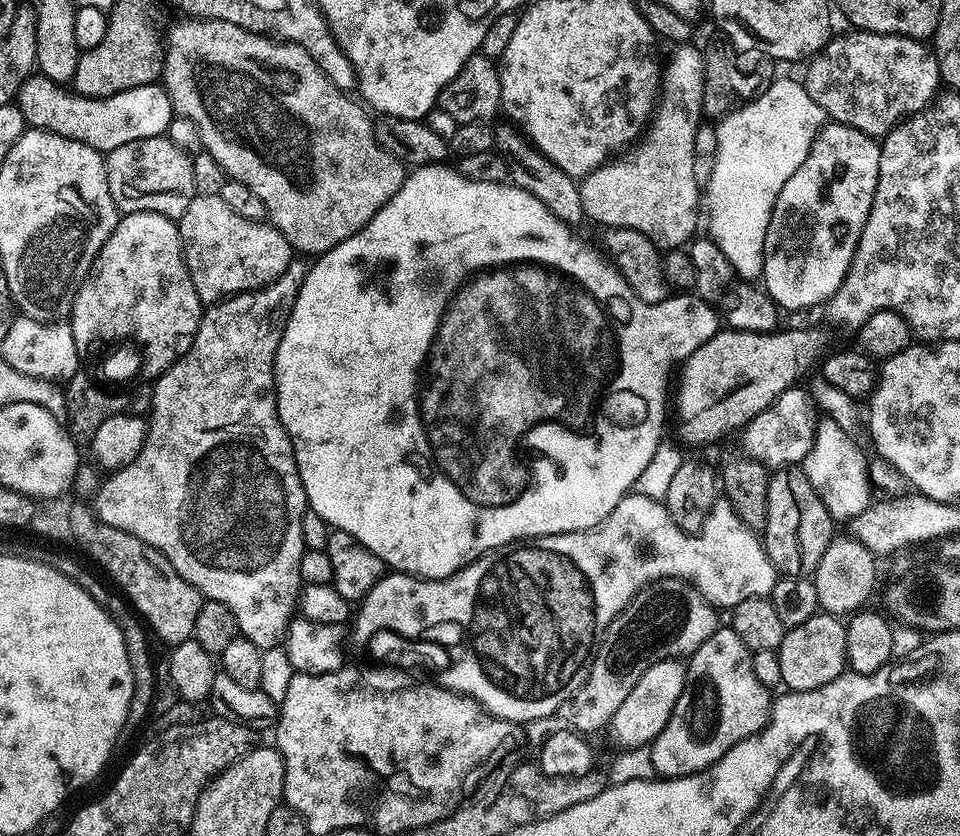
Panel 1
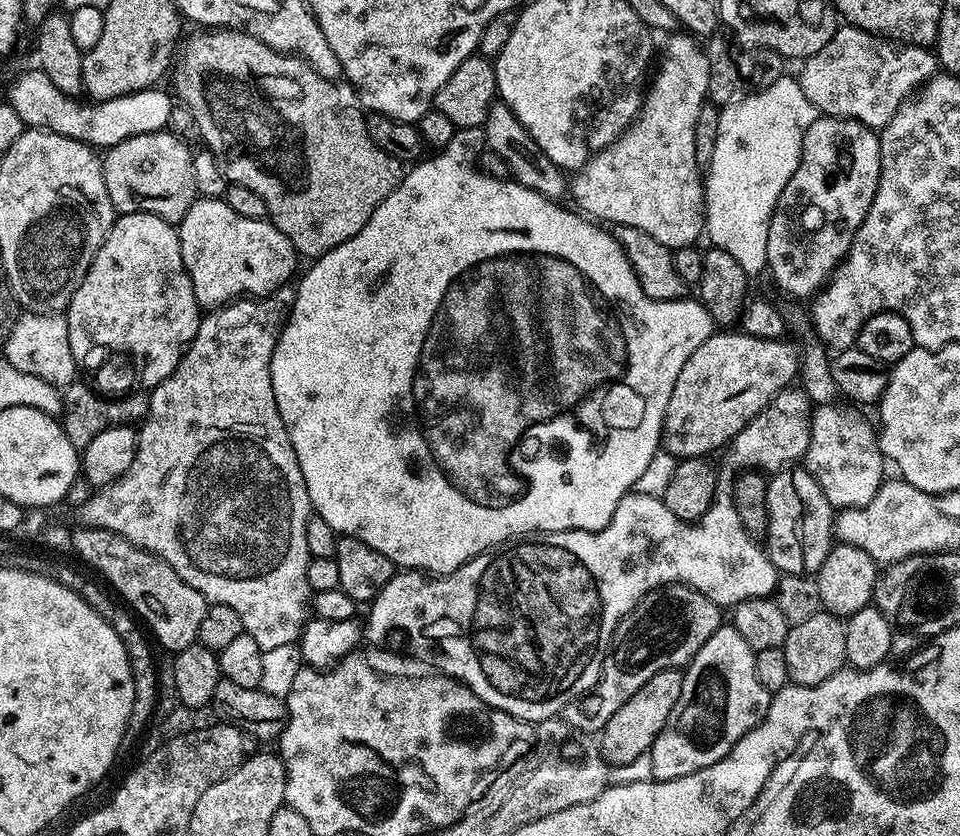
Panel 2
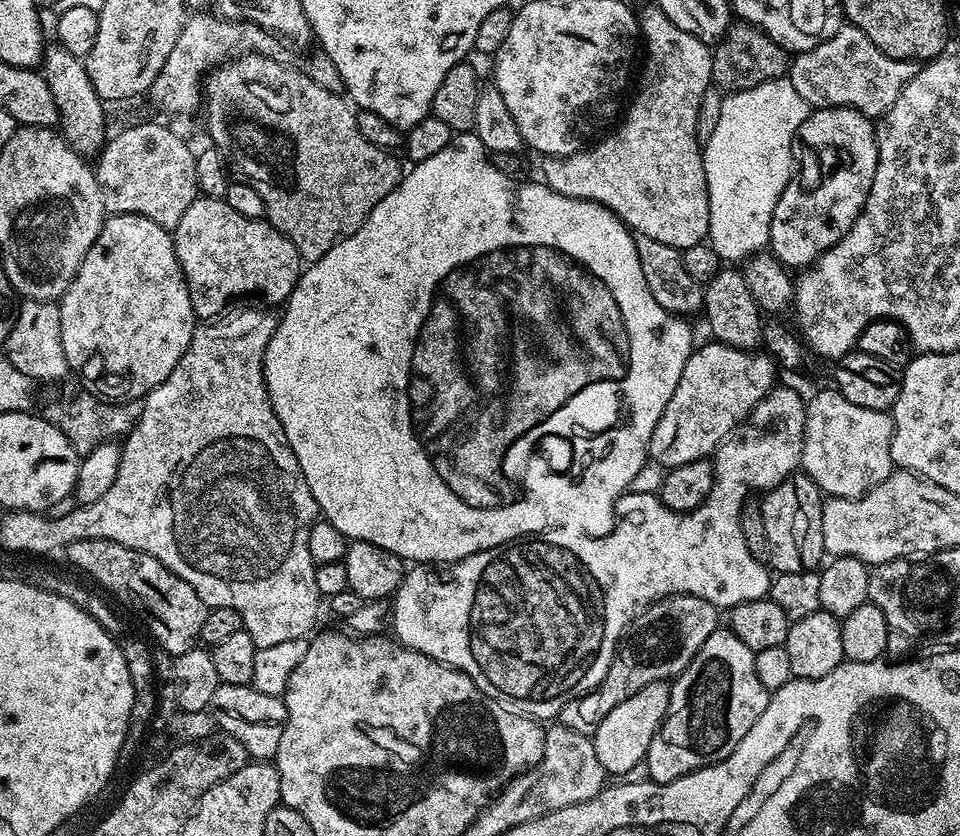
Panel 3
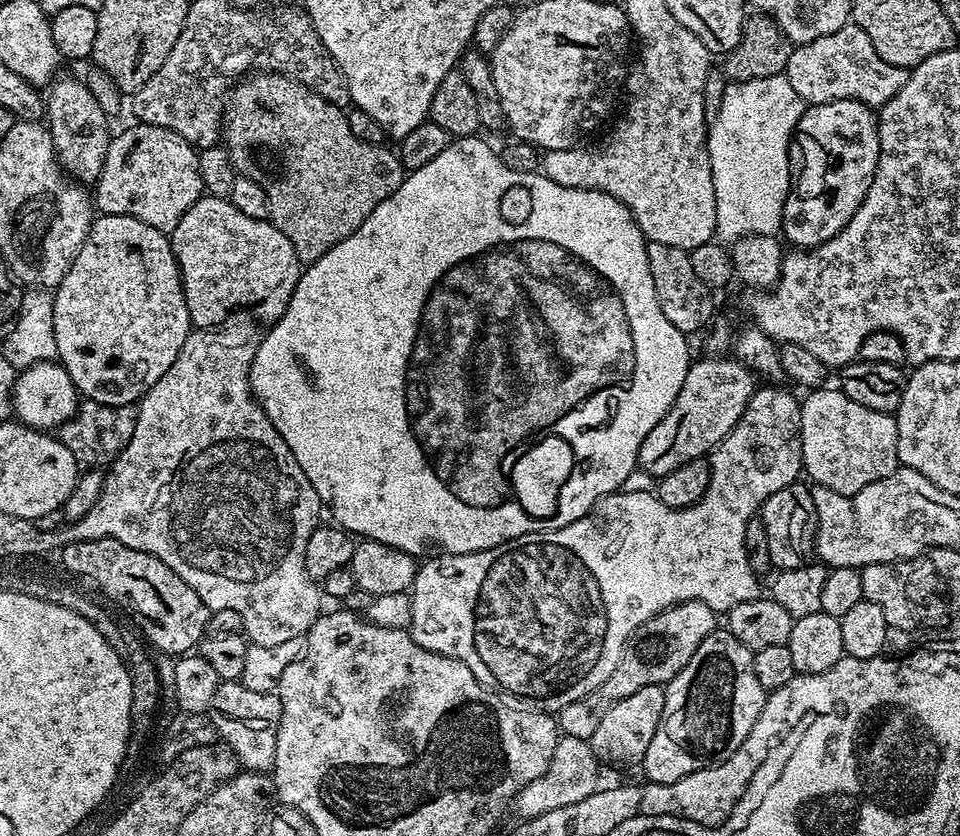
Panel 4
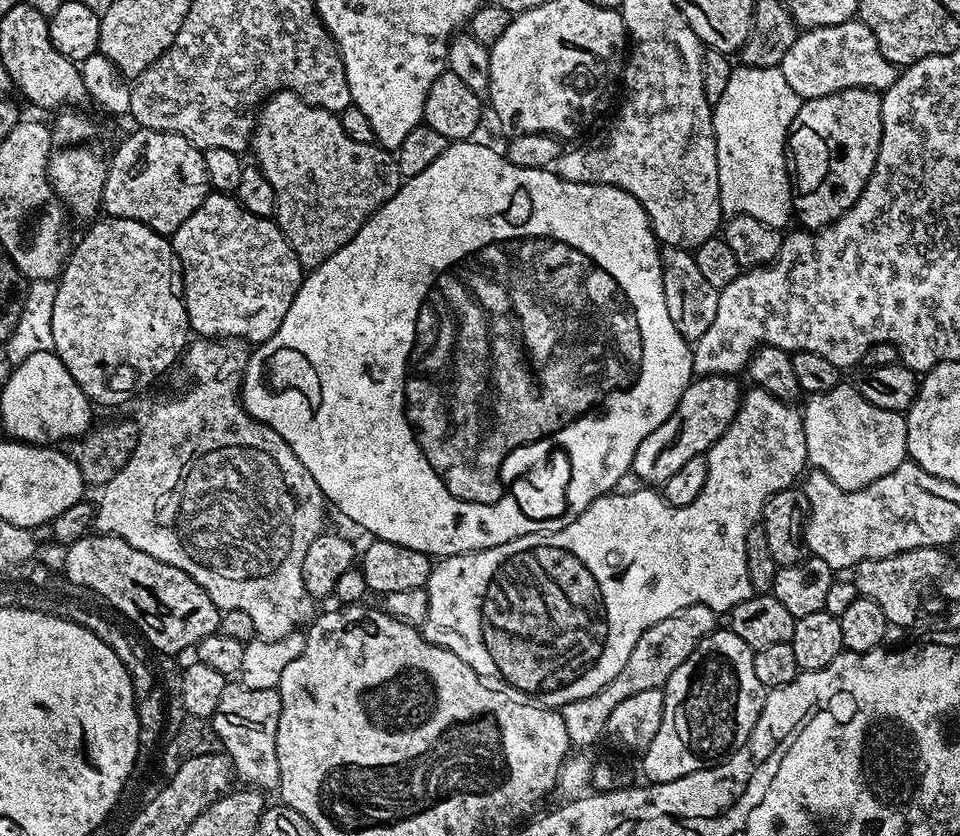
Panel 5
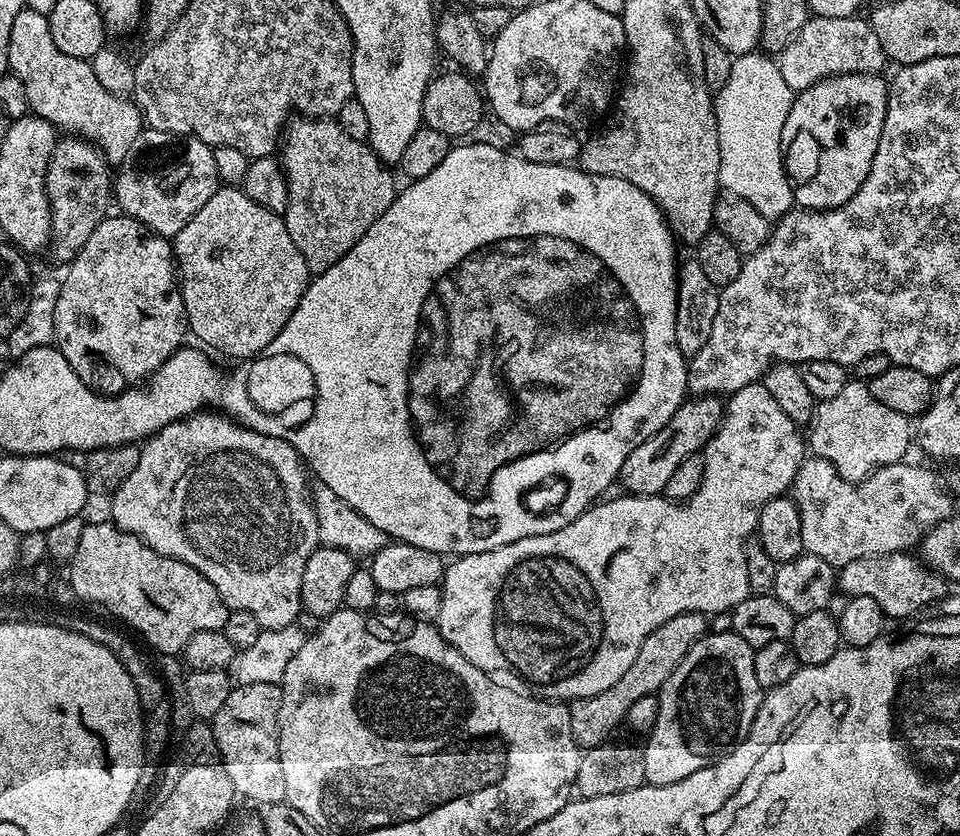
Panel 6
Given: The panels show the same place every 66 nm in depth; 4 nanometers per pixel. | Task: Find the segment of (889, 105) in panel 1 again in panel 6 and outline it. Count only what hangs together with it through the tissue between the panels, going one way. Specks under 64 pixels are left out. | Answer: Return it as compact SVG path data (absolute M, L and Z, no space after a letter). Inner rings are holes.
M859 15L846 18L812 16L806 26L798 30L794 42L790 42L790 46L786 46L786 50L778 56L782 78L786 78L786 86L790 86L793 94L805 92L810 86L831 76L859 72L880 74L885 71L886 57L882 42L878 42L878 34L871 23L860 19Z

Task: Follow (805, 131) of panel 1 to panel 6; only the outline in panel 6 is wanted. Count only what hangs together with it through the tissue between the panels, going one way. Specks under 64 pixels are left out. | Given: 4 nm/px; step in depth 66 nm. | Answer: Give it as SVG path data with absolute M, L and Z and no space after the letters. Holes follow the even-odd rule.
M760 50L735 57L730 66L730 79L714 96L720 147L719 187L729 196L750 202L758 214L773 222L794 208L792 182L784 171L780 146L782 126L790 114L793 99L779 63Z

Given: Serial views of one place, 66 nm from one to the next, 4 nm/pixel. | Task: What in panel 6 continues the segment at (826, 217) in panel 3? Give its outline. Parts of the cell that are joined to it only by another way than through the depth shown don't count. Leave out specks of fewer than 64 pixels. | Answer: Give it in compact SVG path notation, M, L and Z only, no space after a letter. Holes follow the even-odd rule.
M870 72L842 74L826 78L805 92L795 93L792 109L782 126L780 146L784 171L792 182L792 199L799 207L814 212L837 208L850 202L850 198L858 194L862 182L866 182L866 174L870 174L870 166L882 138L882 126L886 122L890 84L884 78L883 75Z

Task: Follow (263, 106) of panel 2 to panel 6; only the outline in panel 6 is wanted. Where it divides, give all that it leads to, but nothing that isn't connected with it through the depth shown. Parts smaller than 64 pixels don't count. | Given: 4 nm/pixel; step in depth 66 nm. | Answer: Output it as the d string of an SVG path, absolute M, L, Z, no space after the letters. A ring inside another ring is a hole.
M335 119L295 120L282 136L282 167L288 180L288 205L282 215L294 246L306 258L309 273L319 274L341 260L386 214L398 183L392 177L393 169L376 157L371 144L342 134Z

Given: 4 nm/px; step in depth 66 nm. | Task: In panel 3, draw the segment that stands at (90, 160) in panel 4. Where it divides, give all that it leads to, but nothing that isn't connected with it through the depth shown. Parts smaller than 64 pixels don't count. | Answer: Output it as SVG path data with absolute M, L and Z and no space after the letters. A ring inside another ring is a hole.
M52 42L45 47L42 61L42 75L46 86L50 86L50 94L54 94L54 104L58 106L59 127L65 142L79 156L85 158L99 157L106 143L104 136L105 101L94 90L94 82L90 82L90 74L86 74L83 59L70 50L66 50L58 42Z

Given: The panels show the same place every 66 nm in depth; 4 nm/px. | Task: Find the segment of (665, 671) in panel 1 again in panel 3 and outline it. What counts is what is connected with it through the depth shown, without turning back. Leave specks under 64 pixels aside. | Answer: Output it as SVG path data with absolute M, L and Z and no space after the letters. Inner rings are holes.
M669 681L650 682L650 686L642 686L642 690L637 690L626 701L614 706L599 723L596 732L591 736L592 745L594 754L598 754L598 762L602 762L609 777L615 778L647 761L650 742L654 742L654 734L658 734L668 713L671 693L672 686Z

